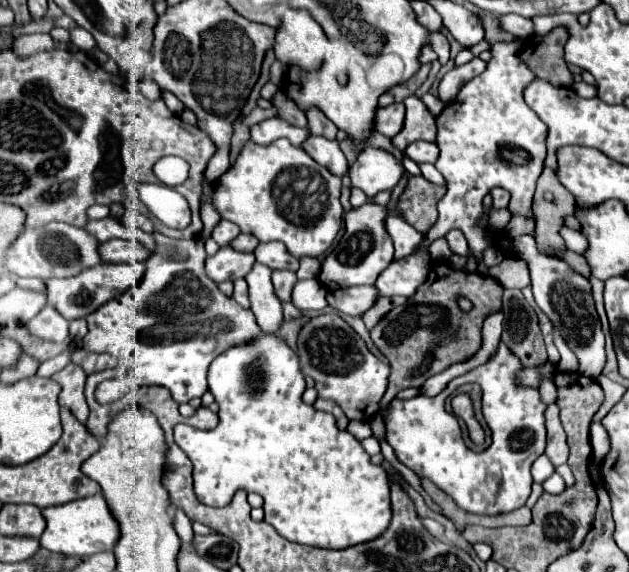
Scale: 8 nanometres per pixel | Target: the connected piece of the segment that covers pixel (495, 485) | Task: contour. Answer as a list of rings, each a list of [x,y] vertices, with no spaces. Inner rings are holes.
[[[499,343],[495,355],[483,365],[477,367],[457,379],[453,379],[437,397],[425,397],[417,395],[409,401],[393,399],[387,413],[385,413],[385,425],[387,425],[387,441],[395,449],[397,459],[413,469],[419,477],[431,479],[439,489],[443,489],[463,511],[475,513],[475,515],[501,515],[515,511],[525,505],[525,501],[531,495],[531,465],[533,461],[545,451],[545,405],[541,403],[539,391],[531,391],[531,387],[515,387],[515,371],[523,367],[503,343]],[[463,383],[479,383],[482,390],[482,413],[492,433],[492,443],[481,453],[471,451],[464,444],[461,429],[456,417],[445,411],[445,399]]]

